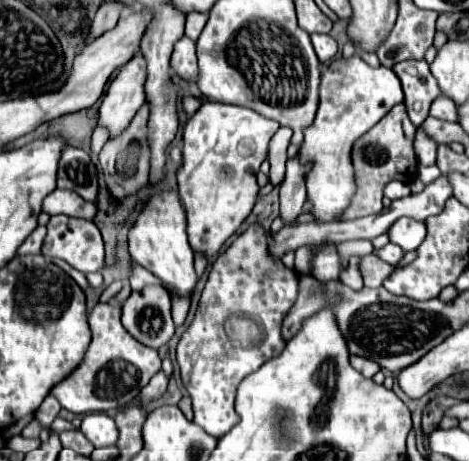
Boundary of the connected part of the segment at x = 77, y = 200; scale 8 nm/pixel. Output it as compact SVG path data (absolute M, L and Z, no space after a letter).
M54 189L50 195L44 197L42 201L42 211L48 215L70 215L70 217L84 217L92 219L96 215L96 205L82 199L74 191L66 189Z

